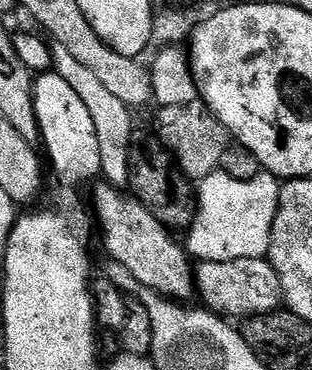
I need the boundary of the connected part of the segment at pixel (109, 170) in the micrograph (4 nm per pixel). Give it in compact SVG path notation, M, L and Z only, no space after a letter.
M55 45L51 47L52 68L54 74L60 75L69 83L70 88L81 97L82 104L89 109L90 118L97 131L97 141L101 145L101 175L104 180L116 189L126 188L126 183L133 179L133 143L131 138L135 135L135 123L131 120L132 108L124 103L101 81L86 65L81 65L69 49Z

